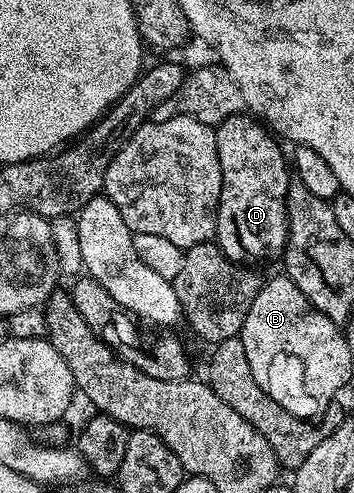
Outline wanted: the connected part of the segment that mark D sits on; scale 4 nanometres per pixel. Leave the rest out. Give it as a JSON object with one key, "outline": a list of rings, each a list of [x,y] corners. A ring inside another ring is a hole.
{"outline":[[[244,112],[227,118],[222,125],[216,126],[216,131],[221,168],[216,244],[222,253],[237,259],[241,259],[241,256],[280,258],[284,254],[289,233],[285,200],[291,180],[291,165],[287,160],[287,153],[277,146],[278,138],[258,118]]]}

